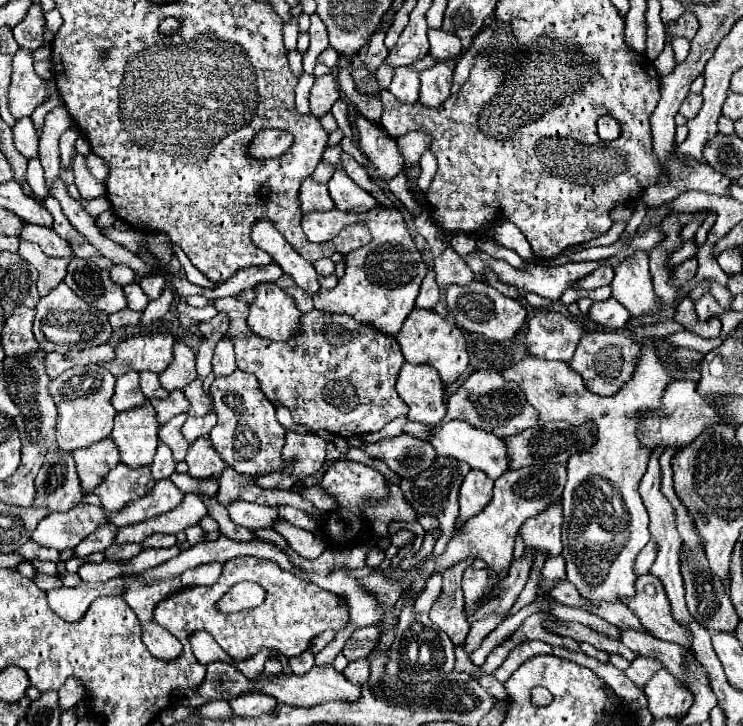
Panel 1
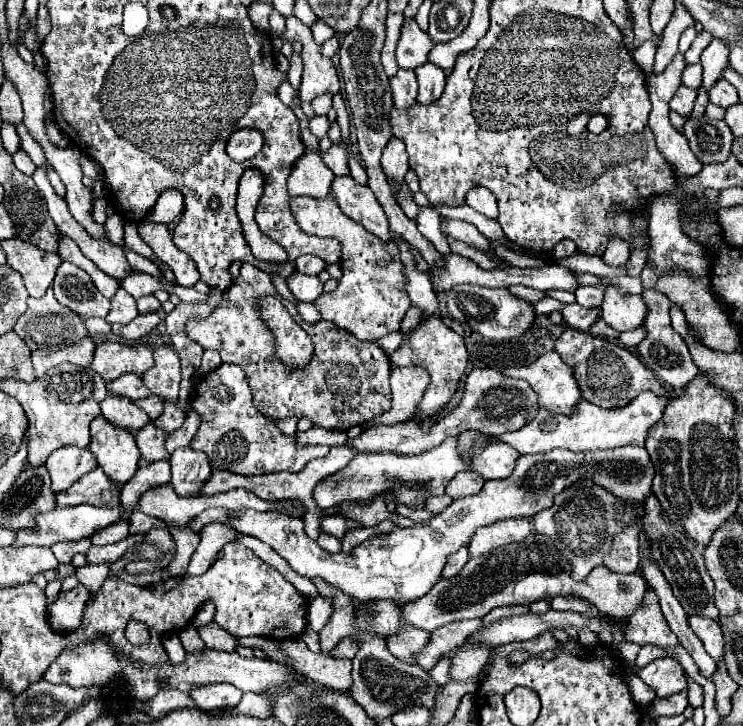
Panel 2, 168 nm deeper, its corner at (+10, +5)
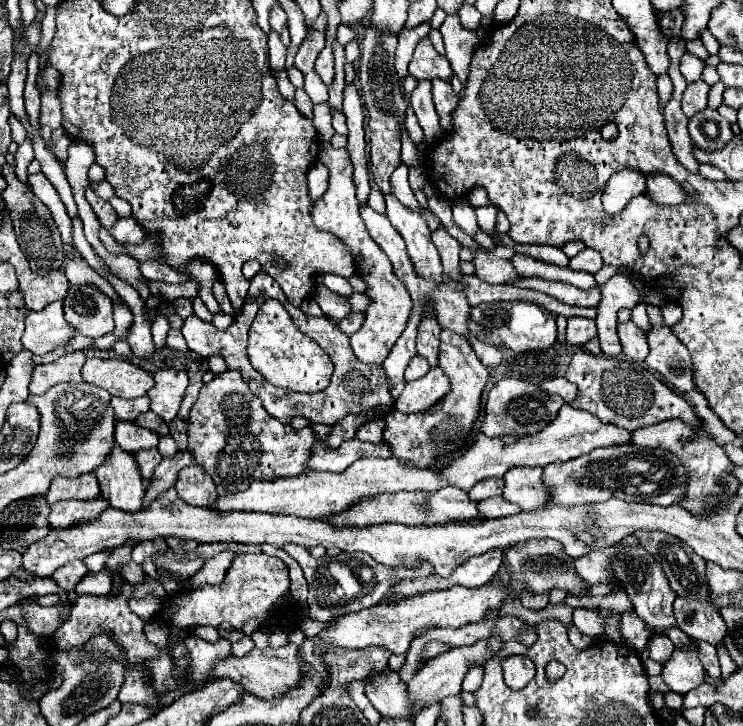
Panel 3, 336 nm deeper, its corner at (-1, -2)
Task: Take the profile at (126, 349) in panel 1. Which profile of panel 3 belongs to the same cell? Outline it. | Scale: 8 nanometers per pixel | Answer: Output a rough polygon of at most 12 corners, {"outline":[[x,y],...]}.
{"outline":[[89,358],[83,380],[121,398],[143,396],[151,372],[123,358]]}

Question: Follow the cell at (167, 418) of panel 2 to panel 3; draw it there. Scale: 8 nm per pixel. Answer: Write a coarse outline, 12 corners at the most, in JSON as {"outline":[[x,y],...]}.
{"outline":[[161,436],[157,448],[163,456],[177,452],[173,436]]}

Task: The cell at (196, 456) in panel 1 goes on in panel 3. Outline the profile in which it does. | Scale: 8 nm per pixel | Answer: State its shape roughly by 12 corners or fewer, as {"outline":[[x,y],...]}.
{"outline":[[199,464],[179,472],[175,490],[193,506],[219,498],[215,482]]}

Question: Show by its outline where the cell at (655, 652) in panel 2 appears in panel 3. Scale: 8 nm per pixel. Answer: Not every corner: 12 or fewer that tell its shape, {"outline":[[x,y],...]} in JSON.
{"outline":[[663,634],[653,636],[649,658],[665,664],[675,652],[673,642]]}

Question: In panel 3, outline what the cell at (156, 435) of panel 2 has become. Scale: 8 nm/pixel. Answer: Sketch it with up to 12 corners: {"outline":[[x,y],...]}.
{"outline":[[157,448],[135,454],[141,476],[149,480],[161,462]]}

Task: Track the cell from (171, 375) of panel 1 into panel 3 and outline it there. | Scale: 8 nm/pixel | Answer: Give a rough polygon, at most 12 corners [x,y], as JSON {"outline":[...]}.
{"outline":[[179,368],[155,372],[147,392],[151,410],[171,422],[187,388]]}

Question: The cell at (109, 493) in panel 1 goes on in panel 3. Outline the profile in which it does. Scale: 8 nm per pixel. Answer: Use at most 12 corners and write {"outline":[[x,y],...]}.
{"outline":[[67,500],[51,506],[49,526],[69,528],[97,518],[105,508],[95,500]]}

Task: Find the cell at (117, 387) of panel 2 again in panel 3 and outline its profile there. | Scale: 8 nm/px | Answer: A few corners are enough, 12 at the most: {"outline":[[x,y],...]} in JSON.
{"outline":[[147,394],[131,400],[111,398],[115,422],[135,420],[149,410]]}

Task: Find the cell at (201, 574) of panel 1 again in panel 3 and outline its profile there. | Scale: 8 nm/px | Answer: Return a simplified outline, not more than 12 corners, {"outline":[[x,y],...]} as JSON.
{"outline":[[223,550],[201,566],[189,586],[219,584],[231,560],[231,550]]}

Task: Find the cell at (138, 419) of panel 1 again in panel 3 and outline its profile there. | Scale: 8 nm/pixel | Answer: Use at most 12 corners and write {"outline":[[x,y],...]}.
{"outline":[[117,444],[95,470],[113,508],[143,506],[145,482],[135,454]]}

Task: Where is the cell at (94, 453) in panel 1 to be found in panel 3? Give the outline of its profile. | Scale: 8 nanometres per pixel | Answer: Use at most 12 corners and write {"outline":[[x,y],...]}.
{"outline":[[95,472],[55,476],[47,502],[91,500],[99,496]]}

